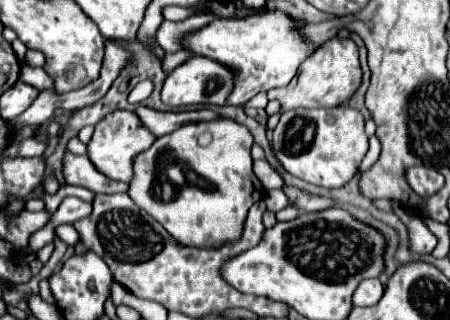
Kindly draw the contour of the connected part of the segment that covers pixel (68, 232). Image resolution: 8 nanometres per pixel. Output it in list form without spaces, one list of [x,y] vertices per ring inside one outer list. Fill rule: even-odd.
[[[59,224],[59,226],[55,228],[55,236],[72,246],[79,241],[79,234],[71,224]]]

